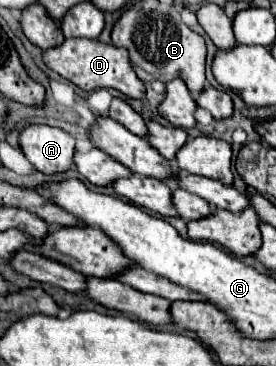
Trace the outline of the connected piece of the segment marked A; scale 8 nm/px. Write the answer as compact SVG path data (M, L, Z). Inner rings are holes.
M26 125L18 141L26 159L42 173L66 171L72 165L76 139L58 127Z

